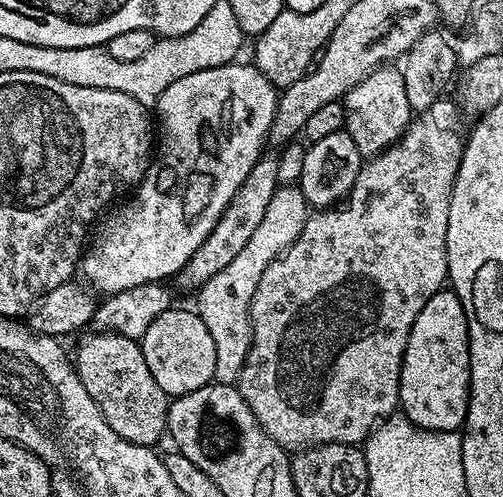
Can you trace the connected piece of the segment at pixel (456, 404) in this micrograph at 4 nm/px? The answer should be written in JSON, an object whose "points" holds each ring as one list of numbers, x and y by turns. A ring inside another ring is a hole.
{"points":[[440,291,421,307,421,315,413,319,407,346,403,352,399,376,399,403,402,416,408,417,418,429,449,431,454,433,464,428,467,419,467,400,471,390,469,367,469,327,465,307,454,291]]}

